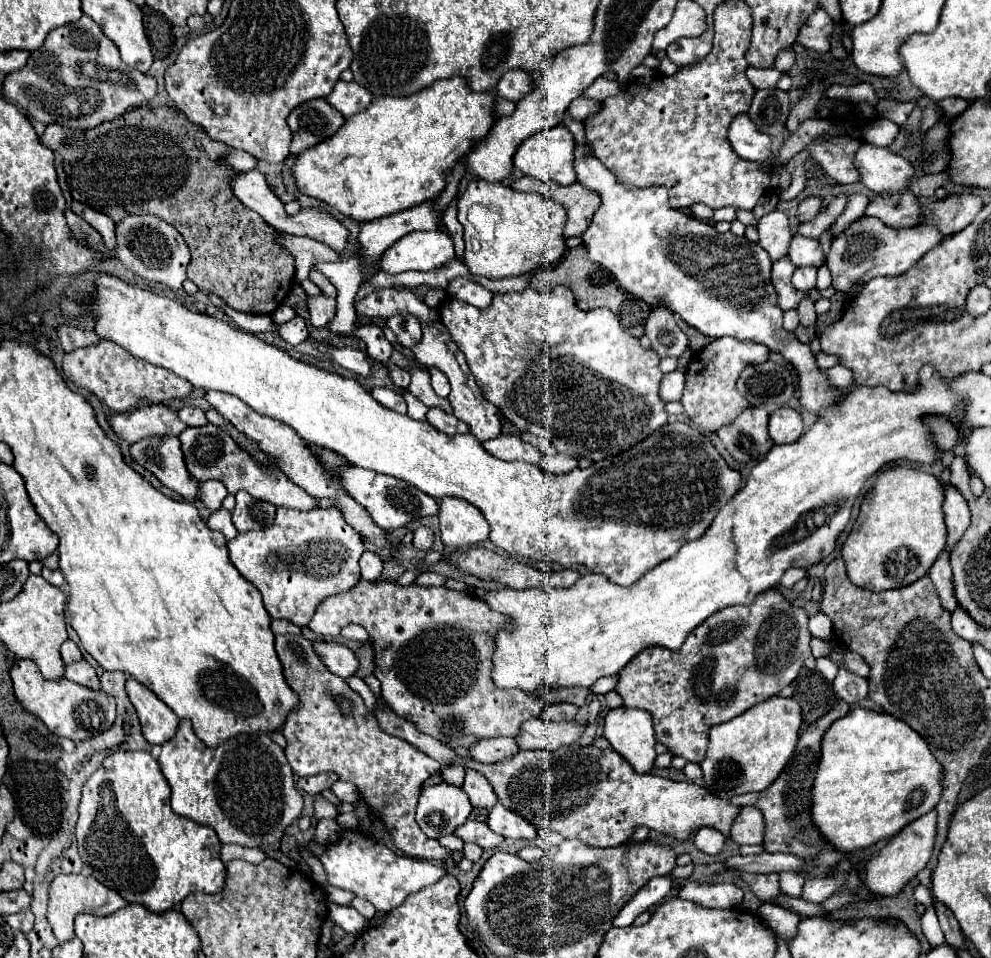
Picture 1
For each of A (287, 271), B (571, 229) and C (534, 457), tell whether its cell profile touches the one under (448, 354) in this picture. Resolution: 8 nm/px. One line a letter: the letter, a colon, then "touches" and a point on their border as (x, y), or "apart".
A: apart
B: apart
C: touches (492, 438)

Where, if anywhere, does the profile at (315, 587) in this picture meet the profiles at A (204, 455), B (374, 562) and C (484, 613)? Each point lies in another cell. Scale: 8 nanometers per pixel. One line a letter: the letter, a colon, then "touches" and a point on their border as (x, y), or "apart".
A: touches (298, 509)
B: touches (359, 565)
C: touches (330, 596)

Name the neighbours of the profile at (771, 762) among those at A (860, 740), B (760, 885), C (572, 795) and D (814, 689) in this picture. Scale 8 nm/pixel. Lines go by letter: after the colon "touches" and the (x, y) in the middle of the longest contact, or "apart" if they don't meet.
A: apart
B: apart
C: touches (712, 792)
D: touches (800, 709)

